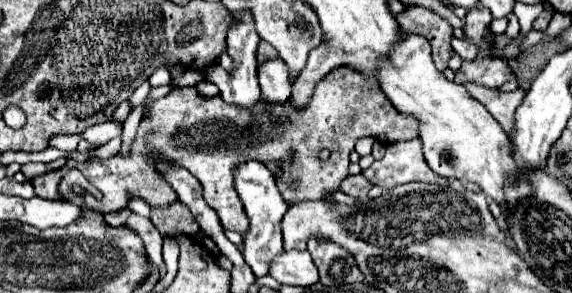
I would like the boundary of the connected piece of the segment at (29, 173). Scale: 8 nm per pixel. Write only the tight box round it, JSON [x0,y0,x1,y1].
[22,160,66,180]

